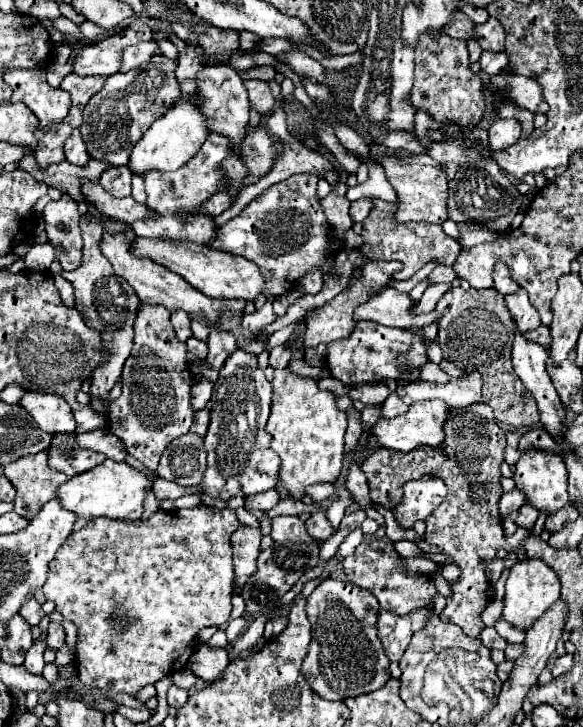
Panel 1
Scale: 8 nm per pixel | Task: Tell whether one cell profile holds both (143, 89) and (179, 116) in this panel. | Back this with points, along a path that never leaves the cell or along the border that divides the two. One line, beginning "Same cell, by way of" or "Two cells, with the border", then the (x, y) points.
Two cells, with the border (142, 138), (142, 135), (151, 127), (151, 124), (161, 118), (162, 115), (168, 113), (170, 109), (173, 109), (177, 100), (181, 97)

